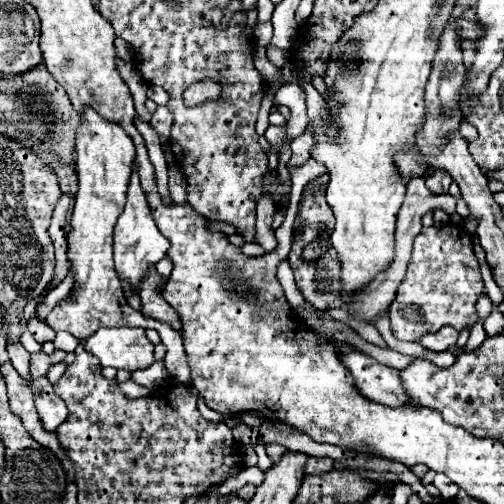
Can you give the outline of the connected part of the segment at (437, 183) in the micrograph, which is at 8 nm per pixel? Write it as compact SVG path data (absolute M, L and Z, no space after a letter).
M434 170L428 178L426 178L426 186L432 192L448 192L448 186L452 184L452 176L446 170Z

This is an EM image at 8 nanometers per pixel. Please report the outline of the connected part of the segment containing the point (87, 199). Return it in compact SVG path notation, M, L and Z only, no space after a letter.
M90 106L84 110L76 128L76 174L80 186L70 222L72 230L68 236L68 244L74 246L72 264L76 278L76 298L62 300L46 318L46 324L52 330L68 330L78 340L84 340L100 326L130 324L130 316L134 312L124 298L112 260L112 230L126 204L134 154L136 150L132 138L120 124L104 120Z

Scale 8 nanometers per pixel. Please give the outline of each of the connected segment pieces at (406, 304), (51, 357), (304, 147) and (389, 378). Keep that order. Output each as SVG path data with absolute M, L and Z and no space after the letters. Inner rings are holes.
M444 224L440 228L438 226L422 228L420 236L414 240L412 260L410 260L406 276L404 276L400 288L398 288L396 300L392 302L392 308L390 308L392 334L398 340L416 342L422 334L436 332L442 326L454 326L456 330L462 330L464 326L472 326L478 320L474 304L476 304L478 296L484 292L484 282L482 282L482 276L480 276L480 266L478 266L478 260L474 256L474 250L472 250L472 240L470 240L470 250L460 250L462 248L460 236L458 234L456 234L456 238L448 236L448 232L454 232L454 230L464 230L464 226L460 226L460 224ZM454 246L456 246L456 254L450 252L450 248L454 248Z
M54 350L52 354L34 352L30 356L30 378L26 380L26 386L32 386L34 380L44 378L46 372L50 370L50 366L52 364L58 364L58 362L64 362L64 358L66 358L66 352L64 350Z
M304 132L302 136L294 138L294 140L292 140L292 144L290 144L290 150L292 150L292 156L290 156L290 162L286 164L286 166L288 166L288 170L302 166L302 164L310 158L310 150L312 150L312 136L308 136L308 134Z
M358 350L346 352L342 356L342 364L354 376L356 390L364 398L386 406L408 404L408 396L404 396L404 390L400 388L400 378L396 376L396 370L380 364L378 360Z

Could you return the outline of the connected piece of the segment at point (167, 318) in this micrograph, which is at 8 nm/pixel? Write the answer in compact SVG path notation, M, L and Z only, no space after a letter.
M148 266L148 272L144 276L144 280L138 286L138 294L142 300L142 308L140 312L144 316L150 316L154 320L160 320L164 324L168 324L174 330L182 330L182 322L180 316L176 314L176 310L162 298L162 292L158 290L160 284L164 284L164 276L158 274L156 266Z

